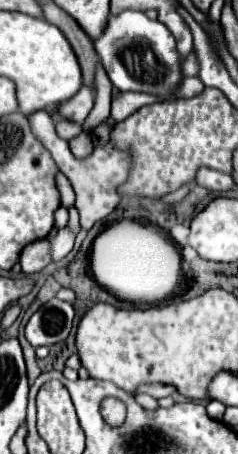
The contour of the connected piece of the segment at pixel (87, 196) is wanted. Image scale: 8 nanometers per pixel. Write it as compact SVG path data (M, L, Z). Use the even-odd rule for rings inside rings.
M38 111L38 113L28 115L28 123L30 123L34 137L50 151L58 169L72 181L72 187L76 191L76 209L80 213L82 229L88 231L94 223L104 221L116 209L116 205L120 203L120 195L116 195L116 187L118 187L118 183L122 183L128 177L128 165L130 165L128 155L124 155L122 151L116 151L110 143L106 143L104 147L94 149L94 153L88 159L78 161L70 153L68 143L64 143L64 139L60 139L56 135L54 121L50 119L50 115L46 111Z

